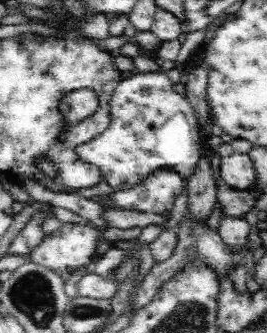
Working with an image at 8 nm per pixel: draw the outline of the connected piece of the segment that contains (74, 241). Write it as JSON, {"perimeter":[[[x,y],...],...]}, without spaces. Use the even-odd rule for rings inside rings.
{"perimeter":[[[63,223],[65,227],[59,234],[51,234],[31,254],[31,262],[45,264],[66,279],[66,273],[83,264],[94,261],[98,249],[99,230],[87,226],[73,226]]]}

